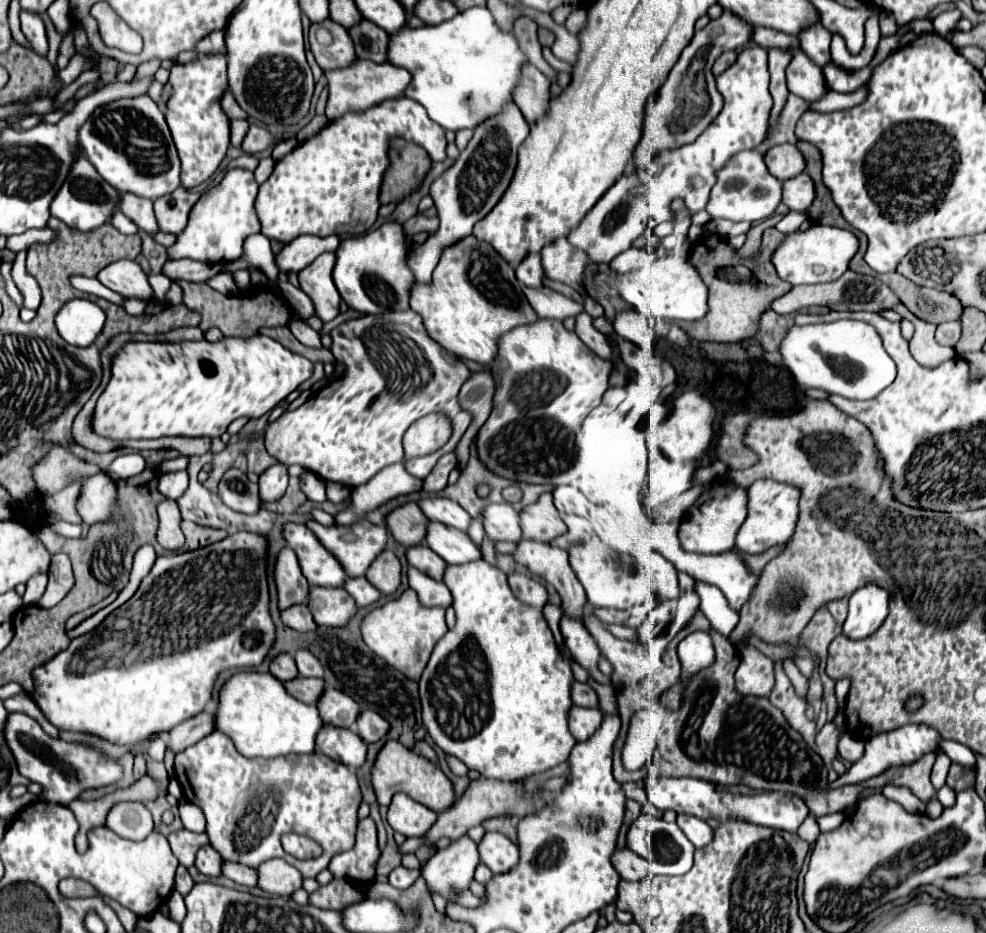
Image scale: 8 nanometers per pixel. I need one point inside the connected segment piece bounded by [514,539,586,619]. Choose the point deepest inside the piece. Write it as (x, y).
(551, 563)

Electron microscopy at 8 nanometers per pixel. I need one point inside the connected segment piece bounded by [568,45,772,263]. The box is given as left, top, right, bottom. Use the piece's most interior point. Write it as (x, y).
(641, 197)

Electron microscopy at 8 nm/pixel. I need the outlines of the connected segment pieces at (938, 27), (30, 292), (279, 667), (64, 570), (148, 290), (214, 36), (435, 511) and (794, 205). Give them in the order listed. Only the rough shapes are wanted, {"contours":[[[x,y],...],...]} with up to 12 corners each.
{"contours":[[[958,9],[944,11],[934,19],[934,31],[948,37],[960,15]],[[26,251],[14,259],[12,277],[26,309],[38,309],[42,289],[26,271]],[[292,655],[272,661],[270,673],[280,681],[298,677]],[[52,555],[48,587],[38,605],[54,607],[74,587],[70,557]],[[116,261],[98,281],[122,297],[152,301],[136,261]],[[224,29],[212,31],[198,53],[224,53]],[[444,497],[418,501],[432,521],[468,531],[472,517]],[[812,177],[784,181],[782,203],[792,211],[808,211],[816,189]]]}

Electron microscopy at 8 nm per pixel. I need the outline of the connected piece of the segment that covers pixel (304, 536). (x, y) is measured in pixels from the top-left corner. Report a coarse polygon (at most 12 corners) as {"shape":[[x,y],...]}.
{"shape":[[306,525],[284,527],[312,587],[344,587],[342,563]]}

